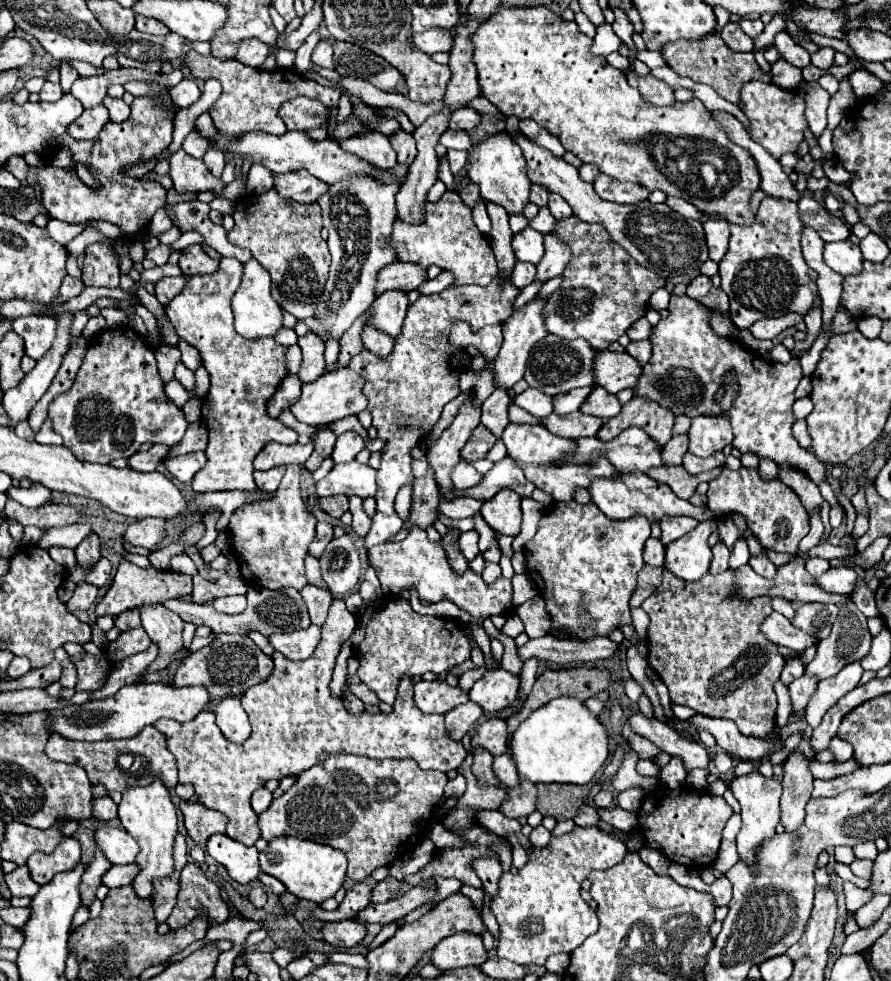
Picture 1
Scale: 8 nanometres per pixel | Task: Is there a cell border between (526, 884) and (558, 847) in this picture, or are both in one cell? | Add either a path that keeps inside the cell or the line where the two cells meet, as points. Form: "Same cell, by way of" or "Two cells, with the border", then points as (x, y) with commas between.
Same cell, by way of (545, 870)

